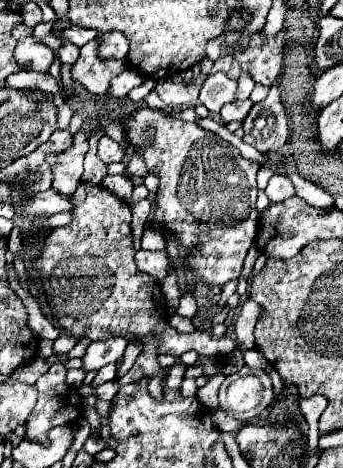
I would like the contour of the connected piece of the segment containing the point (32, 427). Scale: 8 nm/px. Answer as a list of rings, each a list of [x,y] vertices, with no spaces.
[[[55,363],[37,379],[35,387],[39,391],[39,399],[29,419],[25,421],[25,439],[47,443],[47,431],[51,427],[71,423],[81,415],[81,401],[79,409],[71,409],[71,413],[65,413],[65,409],[69,409],[69,389],[65,385],[65,373],[65,365]]]

